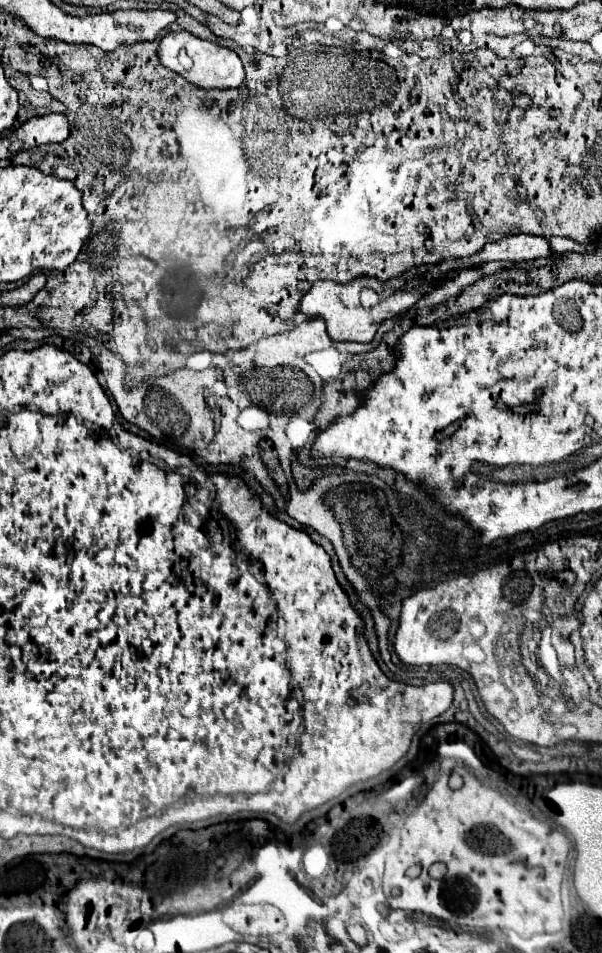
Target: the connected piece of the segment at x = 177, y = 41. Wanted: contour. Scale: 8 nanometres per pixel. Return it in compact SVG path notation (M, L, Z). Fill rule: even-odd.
M169 32L167 36L163 36L161 44L159 44L159 60L165 68L181 74L185 80L189 80L191 84L203 88L203 90L211 90L211 88L239 88L245 80L245 72L243 72L243 64L241 58L225 46L219 46L215 42L209 40L201 40L189 32Z

